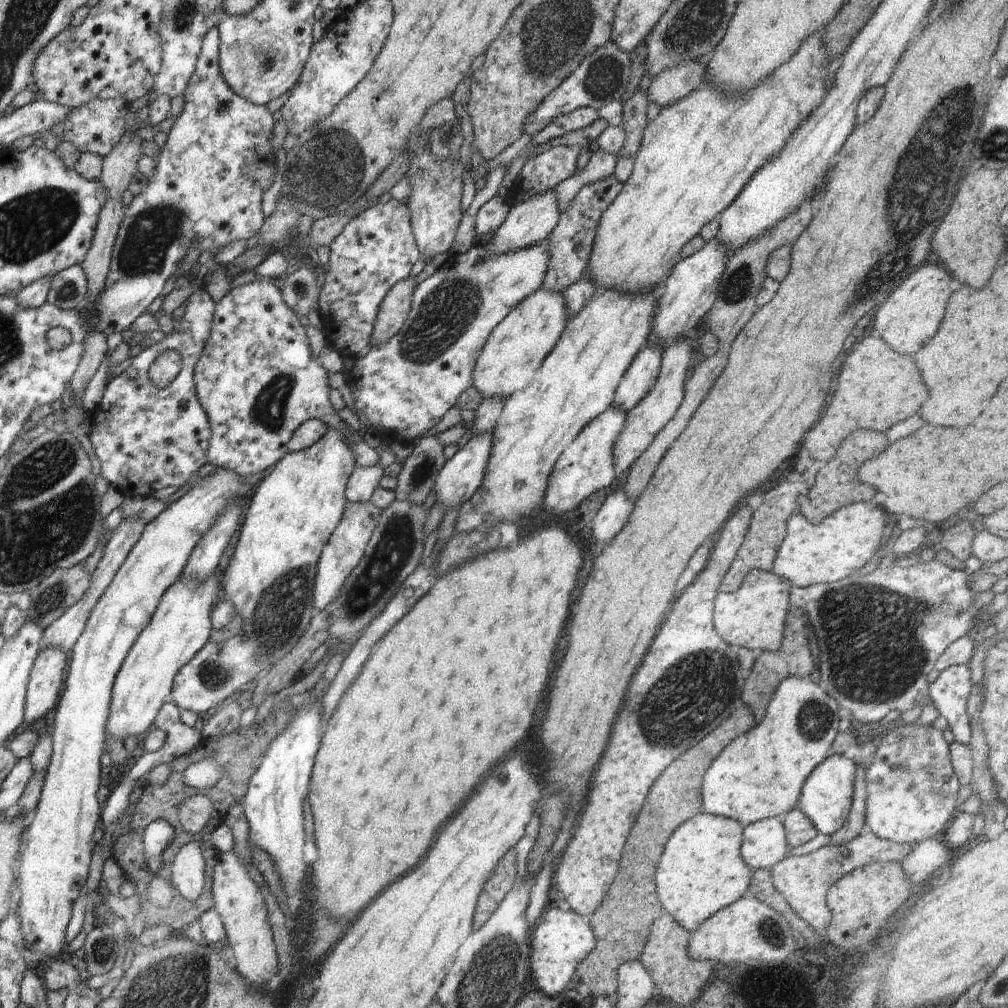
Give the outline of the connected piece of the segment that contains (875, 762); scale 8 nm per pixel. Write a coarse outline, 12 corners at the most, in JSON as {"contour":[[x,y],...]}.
{"contour":[[897,722],[866,771],[866,829],[916,844],[961,787],[933,725]]}

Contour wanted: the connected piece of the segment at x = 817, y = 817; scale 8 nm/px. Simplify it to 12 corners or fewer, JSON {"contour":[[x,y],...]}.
{"contour":[[831,754],[804,782],[797,808],[819,834],[847,821],[857,763]]}

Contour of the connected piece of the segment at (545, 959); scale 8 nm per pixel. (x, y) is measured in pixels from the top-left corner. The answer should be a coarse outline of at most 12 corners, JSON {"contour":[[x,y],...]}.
{"contour":[[556,905],[530,932],[529,967],[548,996],[572,976],[597,936]]}

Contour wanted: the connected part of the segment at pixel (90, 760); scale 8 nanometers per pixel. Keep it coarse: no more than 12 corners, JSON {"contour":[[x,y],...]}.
{"contour":[[244,478],[147,522],[72,649],[22,856],[29,963],[65,930],[101,820],[114,679]]}

